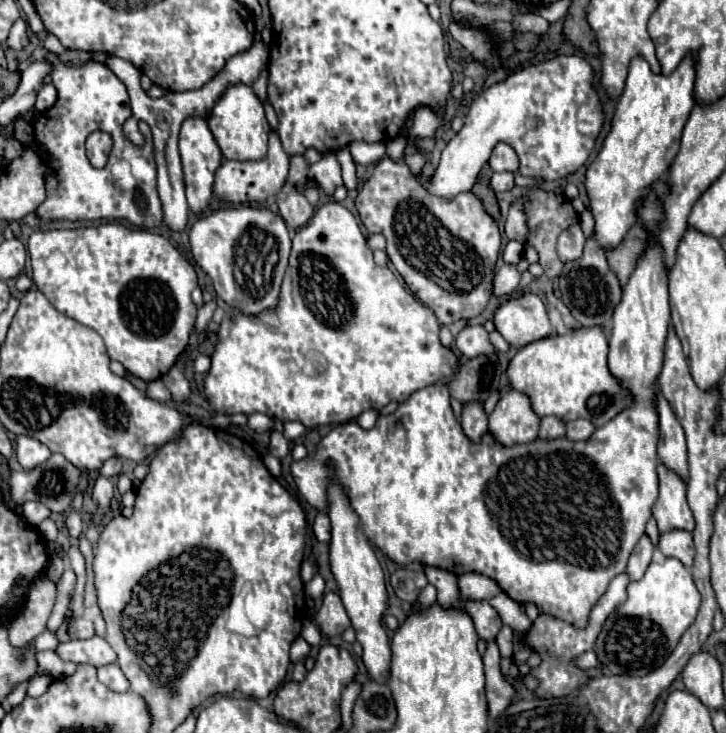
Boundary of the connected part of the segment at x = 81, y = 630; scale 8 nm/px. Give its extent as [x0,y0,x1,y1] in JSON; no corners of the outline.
[68,617,94,639]

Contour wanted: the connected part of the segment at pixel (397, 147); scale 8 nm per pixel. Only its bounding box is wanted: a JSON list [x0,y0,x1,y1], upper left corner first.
[386,137,408,161]

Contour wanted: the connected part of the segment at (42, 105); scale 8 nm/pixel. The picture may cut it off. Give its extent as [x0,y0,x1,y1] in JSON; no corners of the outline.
[36,83,56,111]

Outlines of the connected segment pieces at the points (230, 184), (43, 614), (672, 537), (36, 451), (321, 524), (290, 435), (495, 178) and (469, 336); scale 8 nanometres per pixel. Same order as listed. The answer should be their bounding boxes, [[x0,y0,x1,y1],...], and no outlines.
[[214,131,290,203],[10,575,56,647],[660,531,694,567],[16,435,52,469],[312,513,330,539],[284,421,304,441],[490,173,514,191],[456,325,496,357]]

